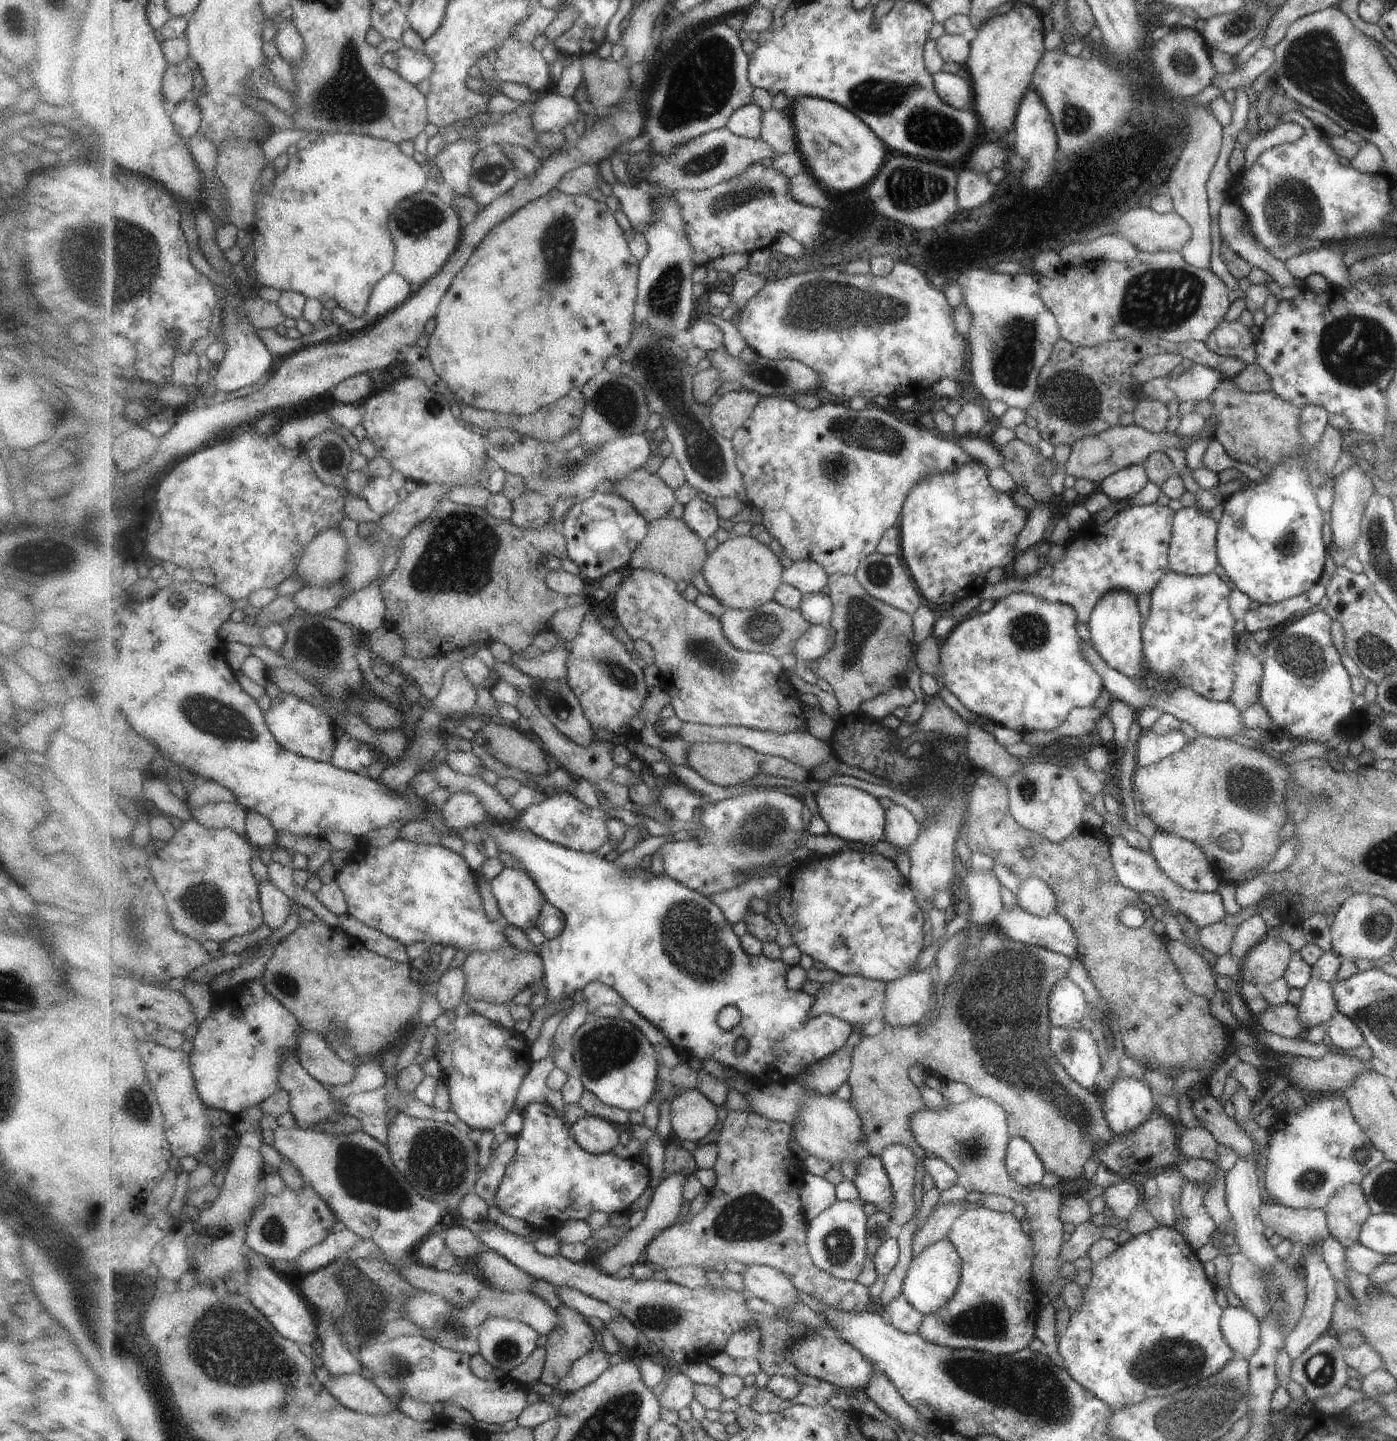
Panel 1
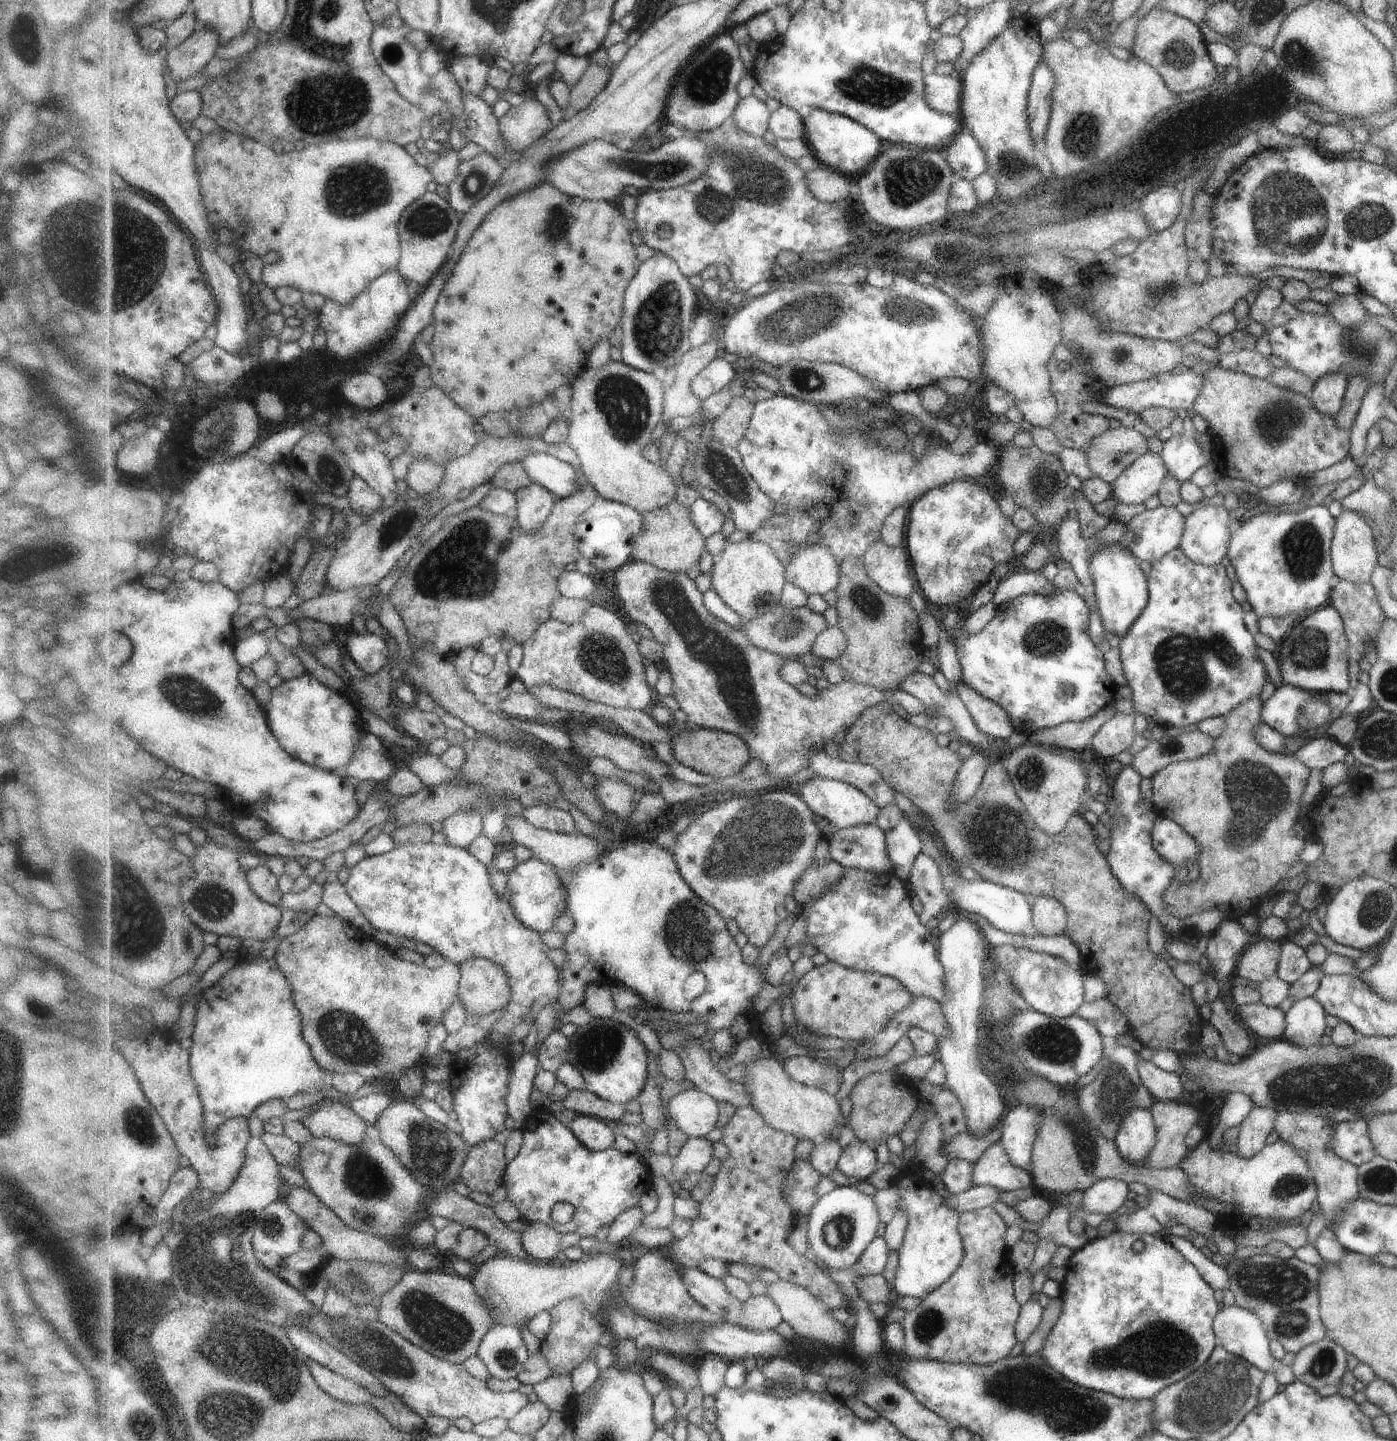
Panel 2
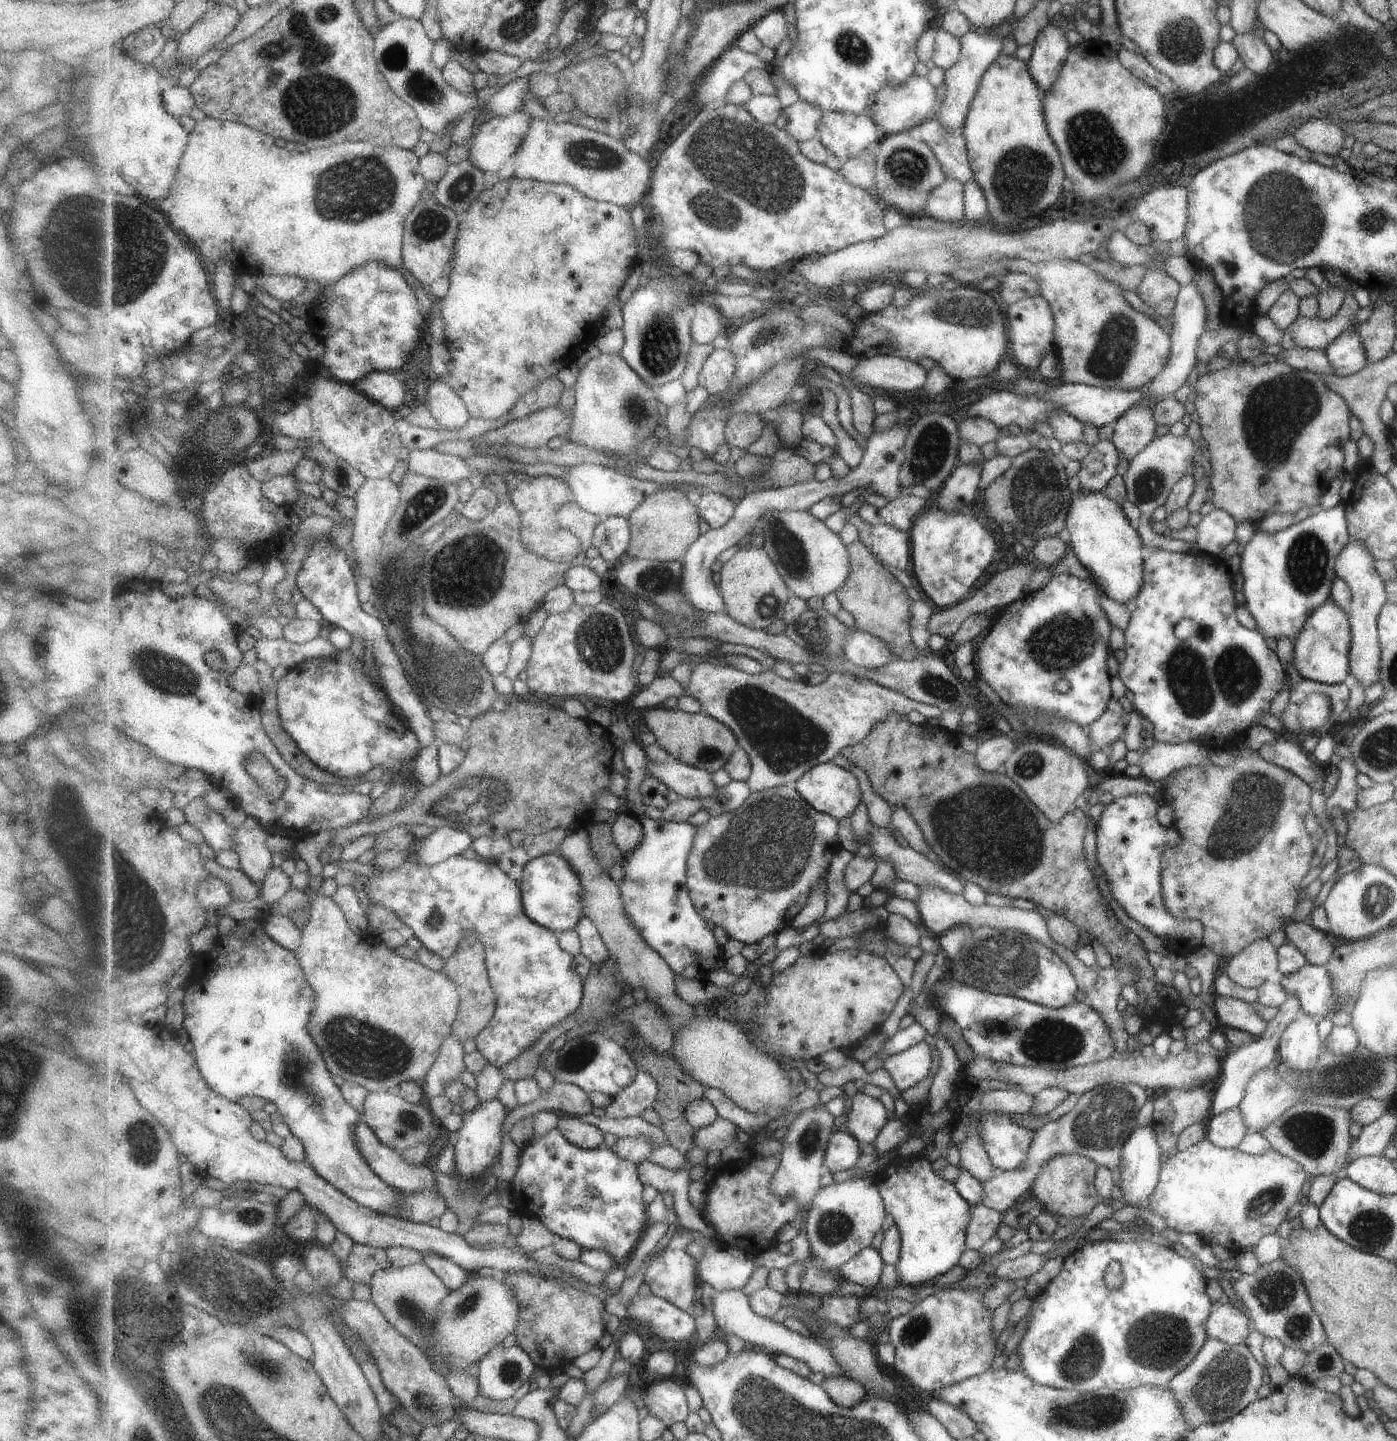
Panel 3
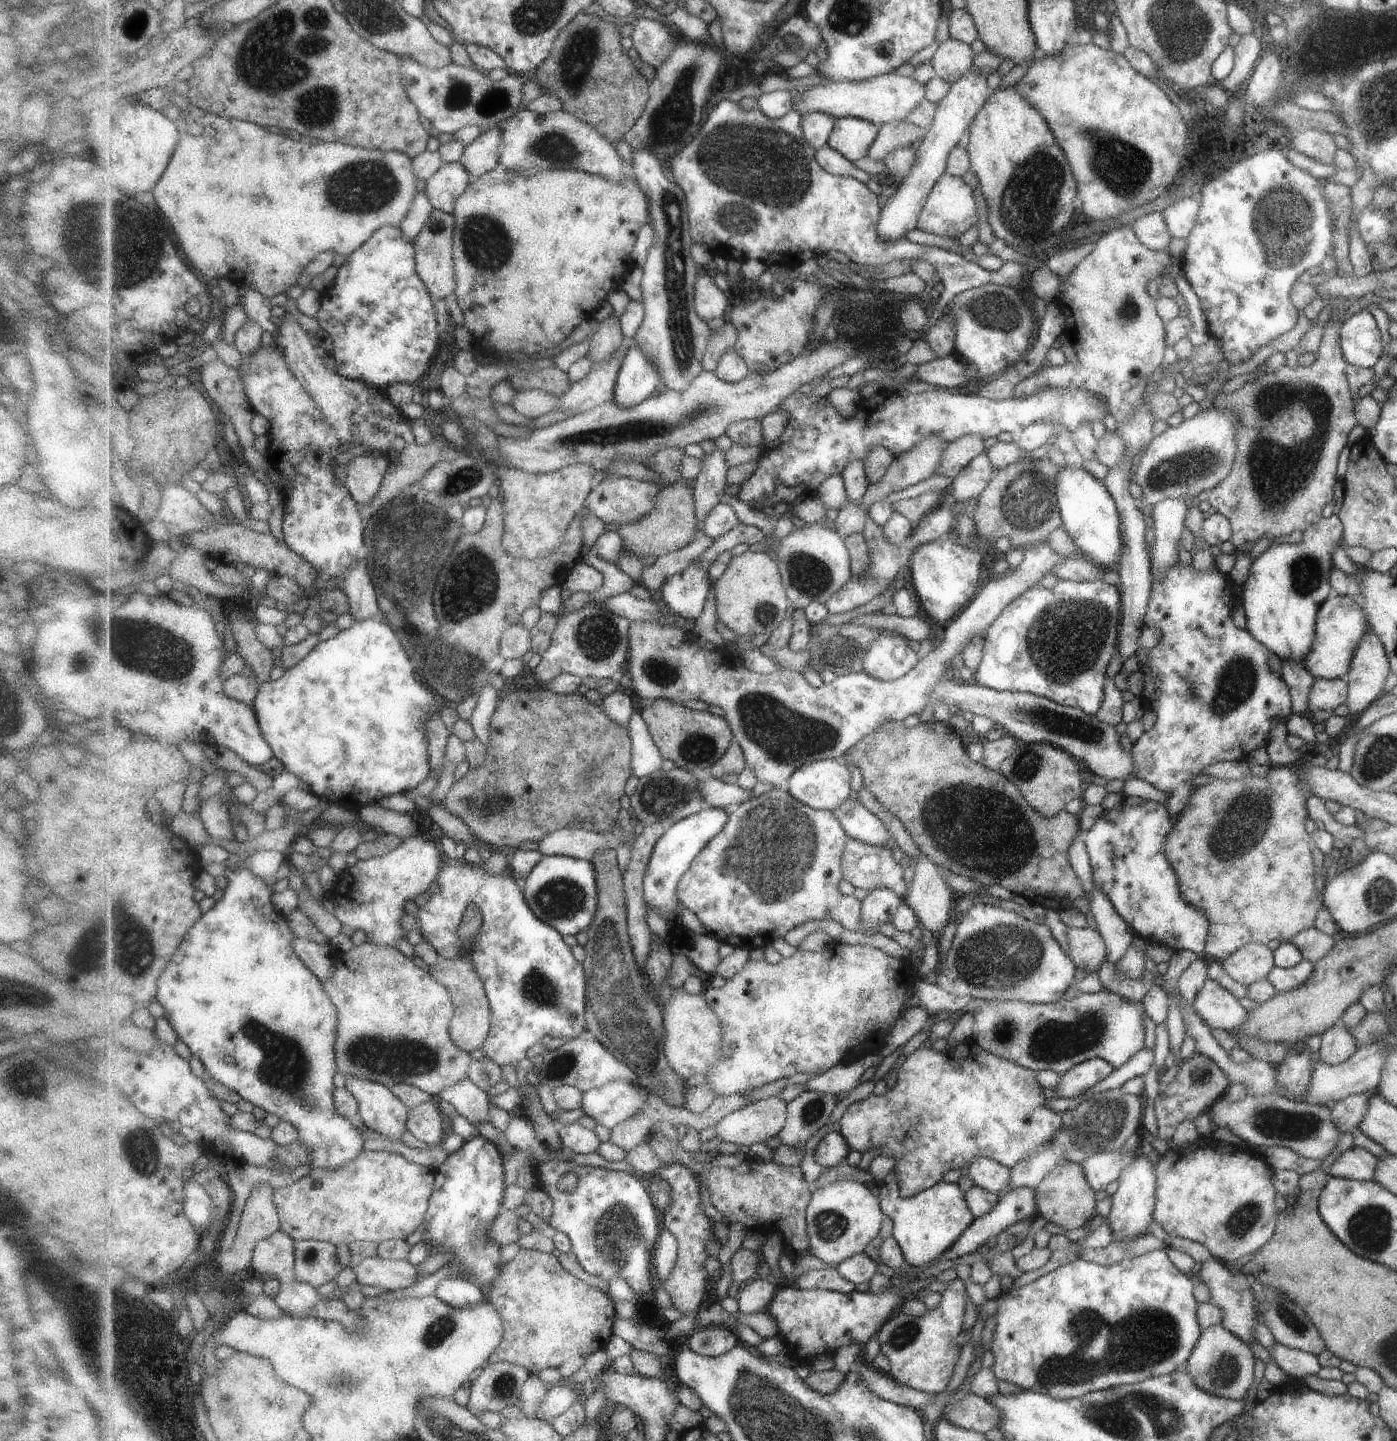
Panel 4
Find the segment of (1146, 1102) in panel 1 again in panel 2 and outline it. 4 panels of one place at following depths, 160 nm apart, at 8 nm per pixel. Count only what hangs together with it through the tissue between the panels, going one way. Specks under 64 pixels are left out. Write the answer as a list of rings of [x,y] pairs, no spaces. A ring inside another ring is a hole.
[[[1134,1105],[1121,1119],[1113,1143],[1126,1163],[1139,1166],[1153,1148],[1154,1140],[1155,1127],[1149,1108],[1143,1110]]]

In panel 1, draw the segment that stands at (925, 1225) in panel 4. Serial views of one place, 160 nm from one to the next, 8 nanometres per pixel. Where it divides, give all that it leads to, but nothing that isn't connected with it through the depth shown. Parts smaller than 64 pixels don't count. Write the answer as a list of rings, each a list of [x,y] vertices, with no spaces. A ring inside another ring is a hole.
[[[947,1236],[924,1248],[919,1254],[913,1254],[902,1282],[901,1294],[924,1315],[937,1312],[956,1295],[960,1287],[962,1267],[961,1255]]]

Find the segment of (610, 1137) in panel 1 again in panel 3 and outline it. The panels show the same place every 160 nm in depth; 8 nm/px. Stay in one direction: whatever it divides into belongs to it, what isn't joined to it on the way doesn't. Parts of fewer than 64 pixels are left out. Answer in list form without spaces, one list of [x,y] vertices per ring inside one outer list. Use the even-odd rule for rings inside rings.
[[[560,1115],[557,1128],[563,1132],[565,1138],[584,1149],[596,1149],[603,1146],[603,1136],[597,1126],[581,1122],[574,1115]]]

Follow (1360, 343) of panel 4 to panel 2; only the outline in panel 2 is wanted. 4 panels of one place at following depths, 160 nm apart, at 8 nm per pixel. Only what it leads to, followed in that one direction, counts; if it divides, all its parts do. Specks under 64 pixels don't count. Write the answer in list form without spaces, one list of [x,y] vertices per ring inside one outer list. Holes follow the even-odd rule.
[[[1331,371],[1317,379],[1308,396],[1313,408],[1332,417],[1341,408],[1347,383],[1345,371]]]

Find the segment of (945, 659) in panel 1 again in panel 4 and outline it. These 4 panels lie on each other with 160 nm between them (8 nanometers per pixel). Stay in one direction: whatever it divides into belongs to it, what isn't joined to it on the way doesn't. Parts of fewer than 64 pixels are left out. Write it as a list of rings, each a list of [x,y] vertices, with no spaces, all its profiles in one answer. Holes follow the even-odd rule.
[[[1056,579],[1055,584],[1050,588],[1045,588],[1035,584],[1025,589],[1019,596],[1005,605],[1005,610],[1000,617],[988,628],[985,634],[985,643],[982,651],[982,659],[973,673],[972,680],[983,686],[998,690],[1016,693],[1031,693],[1040,697],[1045,697],[1055,704],[1079,709],[1084,715],[1093,715],[1099,708],[1102,701],[1105,667],[1109,659],[1116,651],[1116,638],[1120,624],[1118,587],[1109,585],[1099,579],[1093,581],[1072,581],[1071,579]]]

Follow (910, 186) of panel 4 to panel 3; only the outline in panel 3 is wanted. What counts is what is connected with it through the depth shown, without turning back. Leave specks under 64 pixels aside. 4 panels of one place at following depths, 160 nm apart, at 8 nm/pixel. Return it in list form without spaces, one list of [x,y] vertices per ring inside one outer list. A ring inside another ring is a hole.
[[[973,27],[962,36],[962,53],[961,58],[946,72],[945,97],[937,110],[936,118],[941,121],[941,124],[948,130],[954,131],[963,129],[969,116],[971,105],[975,96],[979,92],[981,80],[985,76],[987,69],[998,59],[999,52],[1003,50],[1003,31],[988,29],[985,27]]]

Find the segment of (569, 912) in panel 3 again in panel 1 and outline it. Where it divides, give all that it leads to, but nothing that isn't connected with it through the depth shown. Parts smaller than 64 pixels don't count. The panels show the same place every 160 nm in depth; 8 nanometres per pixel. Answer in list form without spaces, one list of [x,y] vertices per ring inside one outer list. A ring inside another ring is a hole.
[[[521,867],[505,868],[490,882],[501,916],[522,930],[537,927],[543,907],[549,903],[534,876]]]

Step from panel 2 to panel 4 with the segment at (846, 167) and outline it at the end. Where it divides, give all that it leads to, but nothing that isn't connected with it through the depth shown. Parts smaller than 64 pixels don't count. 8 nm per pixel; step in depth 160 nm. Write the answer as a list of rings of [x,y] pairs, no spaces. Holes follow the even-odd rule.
[[[841,117],[837,119],[828,145],[844,154],[849,160],[859,160],[863,156],[868,156],[869,149],[879,134],[877,126],[867,120]]]

